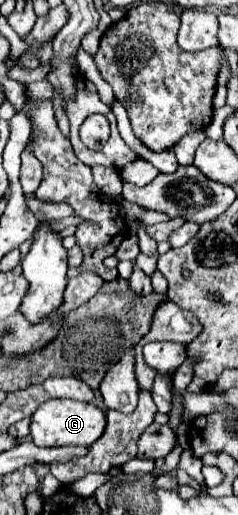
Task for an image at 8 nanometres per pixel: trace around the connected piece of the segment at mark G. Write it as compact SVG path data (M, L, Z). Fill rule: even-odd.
M56 398L44 402L32 416L30 434L38 446L92 446L106 428L106 414L92 402L74 402L68 398Z

